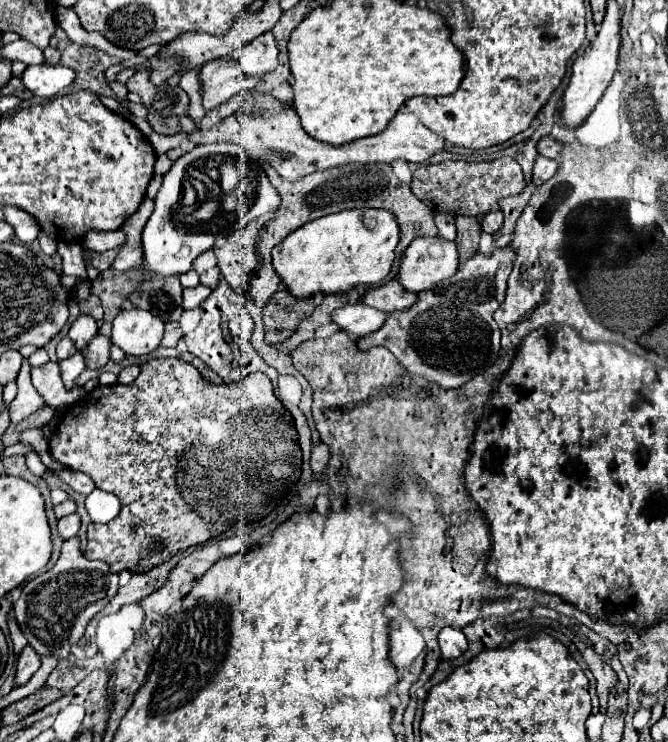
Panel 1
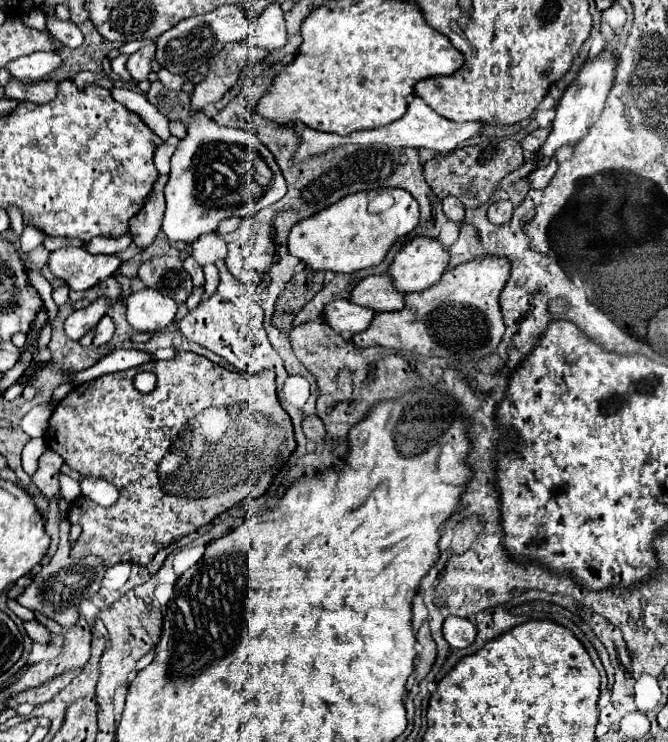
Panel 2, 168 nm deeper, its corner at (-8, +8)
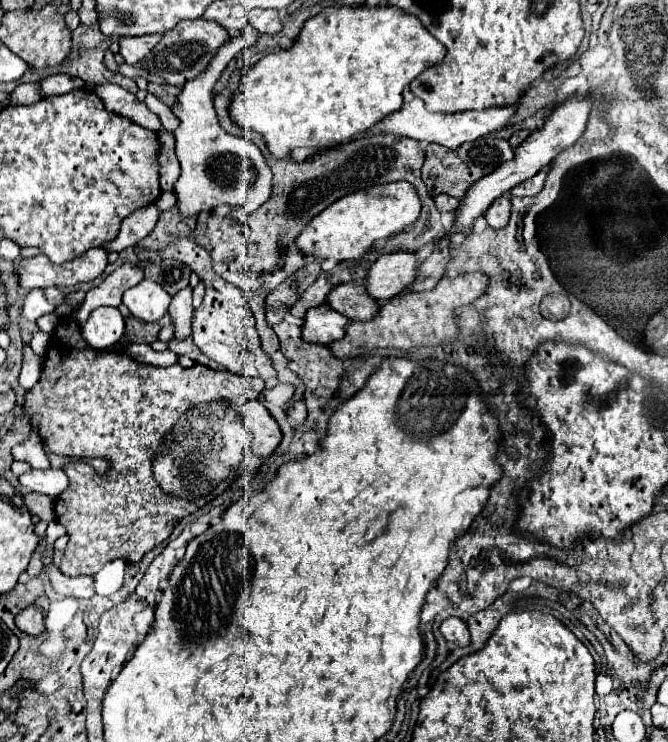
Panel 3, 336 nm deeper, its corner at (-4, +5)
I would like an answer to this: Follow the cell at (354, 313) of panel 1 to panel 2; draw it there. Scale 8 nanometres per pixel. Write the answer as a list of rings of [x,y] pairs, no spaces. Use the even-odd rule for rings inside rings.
[[[336,299],[324,307],[326,323],[338,333],[360,333],[372,323],[374,315],[376,311],[360,307],[348,299]]]

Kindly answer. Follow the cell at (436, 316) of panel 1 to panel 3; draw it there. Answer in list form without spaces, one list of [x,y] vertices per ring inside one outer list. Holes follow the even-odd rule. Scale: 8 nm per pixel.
[[[482,272],[462,274],[456,278],[442,278],[434,290],[430,292],[408,292],[398,294],[396,298],[390,298],[376,314],[376,318],[368,322],[350,322],[346,326],[346,336],[338,342],[328,344],[332,354],[336,358],[354,358],[360,354],[370,352],[372,348],[400,348],[408,350],[410,346],[422,346],[422,344],[442,344],[452,342],[458,334],[454,308],[460,304],[470,304],[478,296],[484,294],[488,286],[488,276]]]

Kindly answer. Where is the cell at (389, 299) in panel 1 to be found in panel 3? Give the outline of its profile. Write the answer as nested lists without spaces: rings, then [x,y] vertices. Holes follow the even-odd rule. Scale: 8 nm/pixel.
[[[354,282],[334,286],[326,296],[326,304],[348,320],[372,320],[380,310],[378,302],[366,294],[366,288]]]

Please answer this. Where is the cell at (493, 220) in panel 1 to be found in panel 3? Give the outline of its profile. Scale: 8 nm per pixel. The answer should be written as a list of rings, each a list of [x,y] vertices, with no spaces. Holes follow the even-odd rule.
[[[500,196],[492,202],[492,206],[486,210],[484,214],[486,222],[492,226],[492,228],[504,228],[510,220],[510,200],[506,196]]]

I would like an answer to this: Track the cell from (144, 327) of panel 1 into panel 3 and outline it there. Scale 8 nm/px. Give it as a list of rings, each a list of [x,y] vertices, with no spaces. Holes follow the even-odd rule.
[[[142,280],[140,284],[128,288],[122,298],[132,316],[142,322],[156,322],[166,316],[170,300],[172,298],[168,296],[168,292],[152,280]]]

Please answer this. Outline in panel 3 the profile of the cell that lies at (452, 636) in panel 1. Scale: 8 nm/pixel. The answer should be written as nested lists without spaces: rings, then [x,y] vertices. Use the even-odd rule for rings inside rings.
[[[446,618],[440,626],[440,632],[444,638],[456,646],[468,646],[470,644],[470,632],[464,620],[460,618]]]

